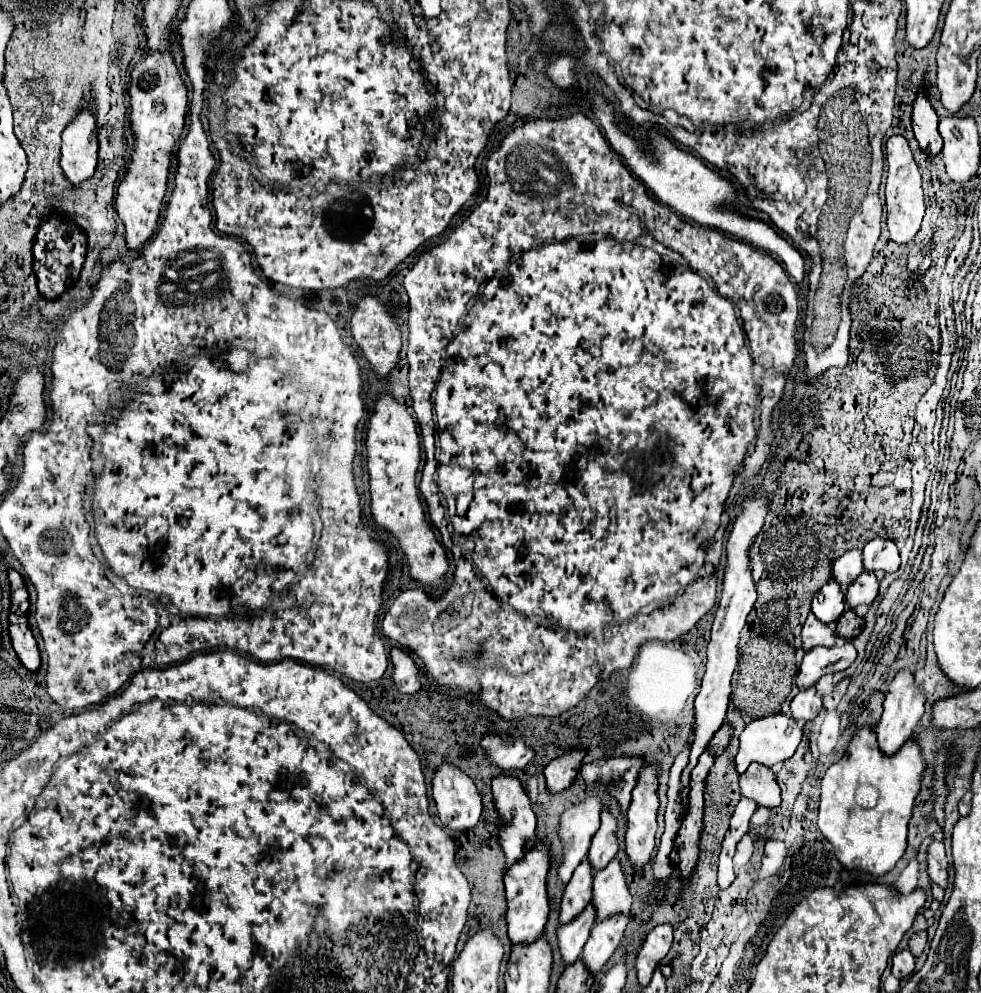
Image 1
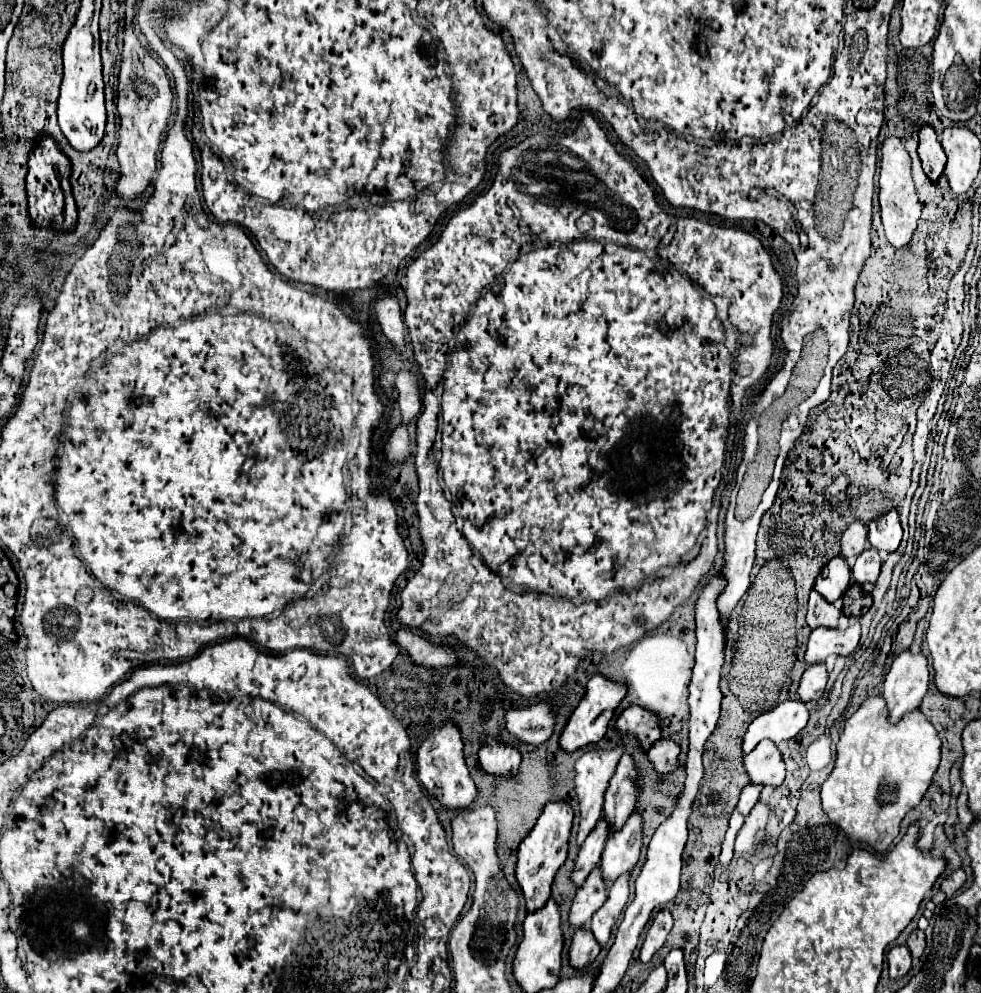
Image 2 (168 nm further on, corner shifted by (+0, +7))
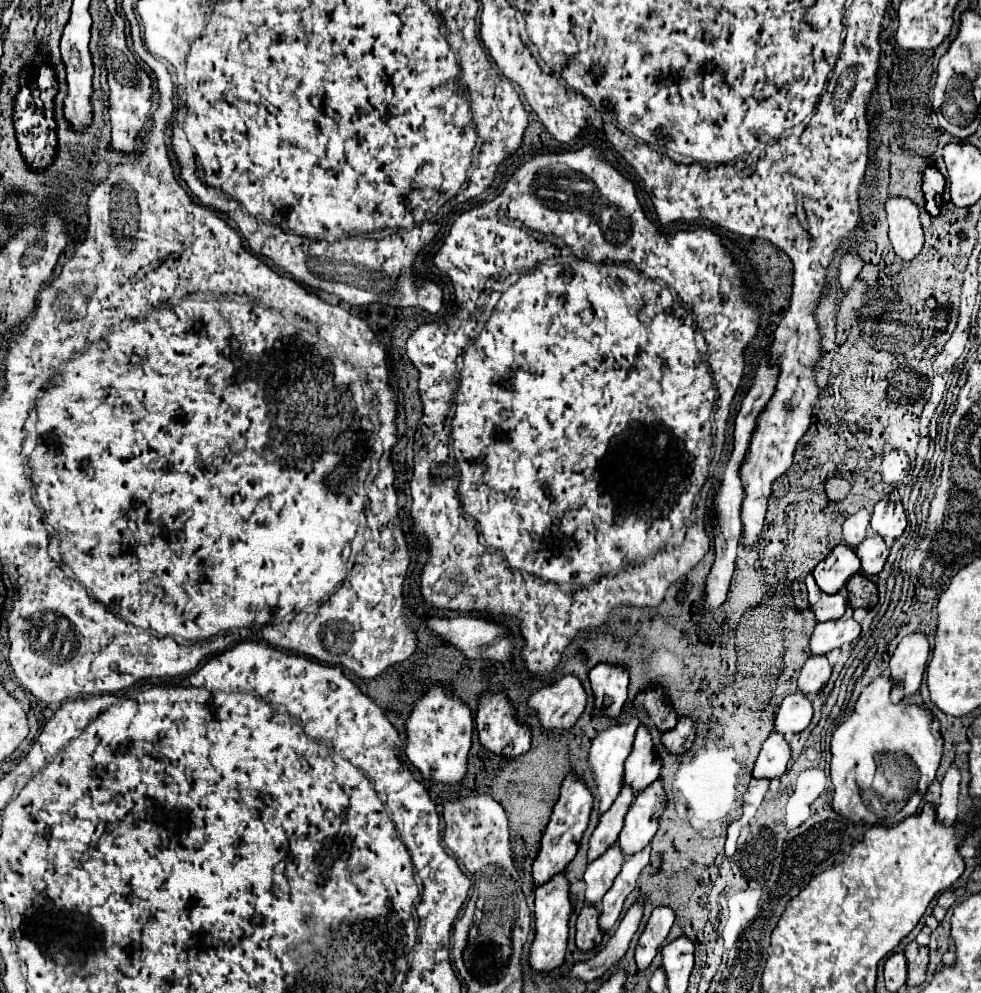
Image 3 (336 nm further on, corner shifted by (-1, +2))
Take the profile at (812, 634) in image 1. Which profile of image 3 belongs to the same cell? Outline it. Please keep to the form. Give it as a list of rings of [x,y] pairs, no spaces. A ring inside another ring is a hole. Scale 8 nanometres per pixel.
[[[812,575],[806,577],[806,587],[808,587],[808,595],[810,595],[810,607],[812,607],[818,623],[836,621],[844,615],[846,605],[848,605],[844,591],[838,591],[836,595],[822,593]]]

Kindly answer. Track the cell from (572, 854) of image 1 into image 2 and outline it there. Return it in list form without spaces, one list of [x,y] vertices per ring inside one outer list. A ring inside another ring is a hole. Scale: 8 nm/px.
[[[593,748],[587,750],[575,762],[575,790],[579,796],[581,822],[577,832],[577,844],[583,844],[587,834],[595,828],[599,818],[603,816],[603,794],[609,786],[611,776],[615,774],[615,766],[623,756],[625,748]]]

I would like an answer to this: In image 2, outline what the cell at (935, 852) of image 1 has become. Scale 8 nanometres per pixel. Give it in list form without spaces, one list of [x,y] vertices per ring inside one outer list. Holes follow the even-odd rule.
[[[957,870],[957,872],[953,872],[947,880],[943,880],[941,882],[941,892],[945,892],[945,896],[947,898],[951,898],[963,884],[965,884],[965,872],[963,870]]]

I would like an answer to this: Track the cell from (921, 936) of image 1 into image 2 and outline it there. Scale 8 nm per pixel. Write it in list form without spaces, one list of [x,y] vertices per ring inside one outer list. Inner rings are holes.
[[[913,930],[907,940],[907,948],[913,954],[913,958],[921,958],[921,954],[925,950],[925,934],[921,930]]]

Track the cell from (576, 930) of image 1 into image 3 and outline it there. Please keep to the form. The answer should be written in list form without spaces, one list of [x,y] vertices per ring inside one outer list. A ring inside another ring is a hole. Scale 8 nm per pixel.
[[[612,845],[602,857],[592,861],[584,873],[586,881],[586,905],[596,905],[602,901],[606,891],[612,887],[620,867],[624,863],[624,855],[620,853],[618,845]]]

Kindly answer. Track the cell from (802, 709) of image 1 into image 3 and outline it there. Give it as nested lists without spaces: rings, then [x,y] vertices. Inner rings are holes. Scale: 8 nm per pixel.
[[[810,657],[798,677],[798,689],[808,697],[814,697],[830,679],[832,667],[826,657]]]

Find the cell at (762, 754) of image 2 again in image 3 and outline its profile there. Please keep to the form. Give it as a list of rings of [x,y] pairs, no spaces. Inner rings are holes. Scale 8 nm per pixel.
[[[774,733],[764,741],[752,775],[758,777],[758,779],[760,777],[778,779],[778,777],[784,775],[788,759],[790,759],[790,747],[788,747],[786,739],[778,733]]]

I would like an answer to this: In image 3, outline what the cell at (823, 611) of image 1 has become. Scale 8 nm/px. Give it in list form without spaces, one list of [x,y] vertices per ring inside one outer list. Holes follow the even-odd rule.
[[[838,545],[826,559],[822,559],[812,571],[818,587],[824,593],[838,593],[852,575],[860,571],[860,561],[846,545]]]

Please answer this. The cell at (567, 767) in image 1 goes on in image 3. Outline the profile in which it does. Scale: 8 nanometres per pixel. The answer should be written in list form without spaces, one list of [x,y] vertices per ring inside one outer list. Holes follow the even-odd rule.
[[[602,663],[590,671],[590,685],[594,693],[594,715],[618,719],[628,697],[628,673],[622,667]]]

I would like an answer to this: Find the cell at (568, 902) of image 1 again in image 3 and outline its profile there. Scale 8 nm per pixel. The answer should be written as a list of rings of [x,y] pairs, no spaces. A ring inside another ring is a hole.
[[[622,787],[622,793],[616,797],[614,805],[600,817],[600,823],[590,837],[588,863],[592,863],[596,857],[606,853],[616,843],[624,825],[624,815],[632,801],[634,801],[634,791],[630,787]]]

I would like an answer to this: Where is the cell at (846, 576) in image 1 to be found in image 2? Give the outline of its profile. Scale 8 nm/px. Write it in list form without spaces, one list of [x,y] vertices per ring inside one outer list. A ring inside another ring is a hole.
[[[859,520],[851,522],[847,526],[847,530],[843,532],[841,536],[841,556],[847,558],[849,566],[855,564],[855,558],[869,546],[869,540],[867,540],[867,526]]]

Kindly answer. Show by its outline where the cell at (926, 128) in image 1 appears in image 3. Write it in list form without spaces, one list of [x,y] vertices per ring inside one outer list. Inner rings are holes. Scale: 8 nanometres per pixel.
[[[934,163],[924,169],[922,191],[924,191],[924,199],[926,199],[926,211],[936,217],[940,213],[940,205],[942,205],[944,175],[940,173],[940,169]]]

